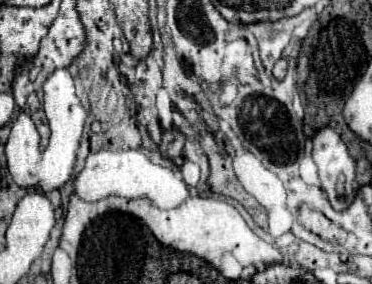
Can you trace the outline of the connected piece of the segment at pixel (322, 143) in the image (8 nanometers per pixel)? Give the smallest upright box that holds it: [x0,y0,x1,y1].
[312,127,356,211]

